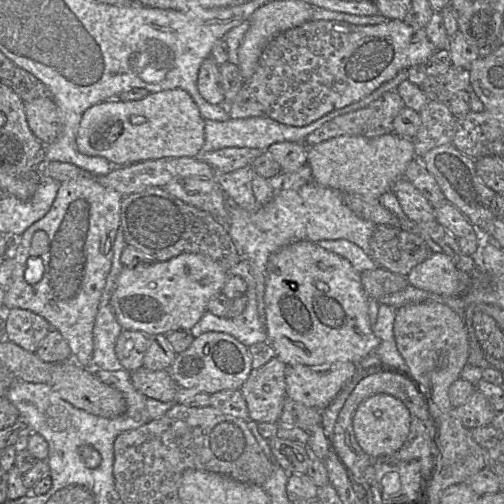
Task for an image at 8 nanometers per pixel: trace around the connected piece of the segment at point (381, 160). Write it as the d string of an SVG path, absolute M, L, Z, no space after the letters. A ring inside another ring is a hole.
M394 133L379 137L338 136L308 147L307 164L312 171L312 181L323 187L350 192L369 203L378 203L381 195L392 190L393 184L404 177L407 165L415 158L412 139Z

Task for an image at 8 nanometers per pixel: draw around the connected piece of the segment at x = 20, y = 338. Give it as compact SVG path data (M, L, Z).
M14 308L5 312L3 337L35 353L52 329L42 316L26 309Z

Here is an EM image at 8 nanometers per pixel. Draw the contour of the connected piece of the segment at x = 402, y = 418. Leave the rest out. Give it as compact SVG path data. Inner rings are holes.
M384 393L365 399L358 406L353 418L353 430L359 445L365 453L374 457L396 453L407 440L410 425L410 412L404 403Z

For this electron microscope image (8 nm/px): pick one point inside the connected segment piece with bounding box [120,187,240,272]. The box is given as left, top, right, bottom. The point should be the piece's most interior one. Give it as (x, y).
(153, 221)

